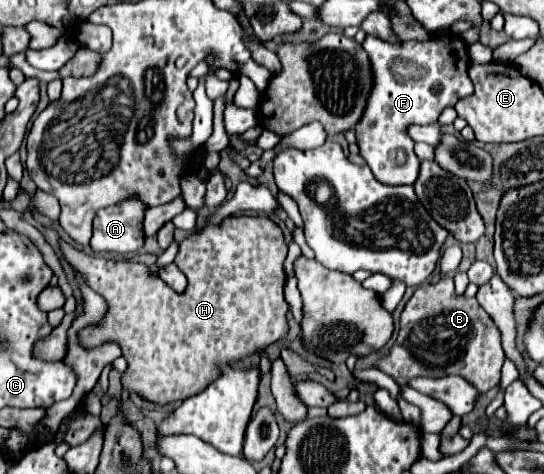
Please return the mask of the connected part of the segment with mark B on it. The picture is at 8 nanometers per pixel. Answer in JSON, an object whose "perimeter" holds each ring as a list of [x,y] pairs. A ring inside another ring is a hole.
{"perimeter":[[[445,277],[437,285],[419,287],[407,301],[401,313],[399,335],[391,351],[375,363],[375,369],[393,377],[399,389],[407,387],[415,377],[461,375],[485,393],[499,385],[503,361],[505,351],[501,347],[501,333],[489,313],[481,309],[477,299],[457,295],[453,281]]]}

